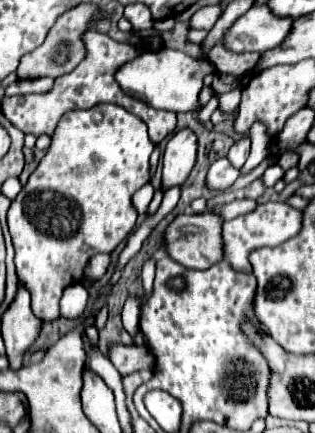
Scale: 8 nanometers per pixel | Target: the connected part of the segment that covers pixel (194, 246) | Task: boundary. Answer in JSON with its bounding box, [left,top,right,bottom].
[165,212,223,270]

